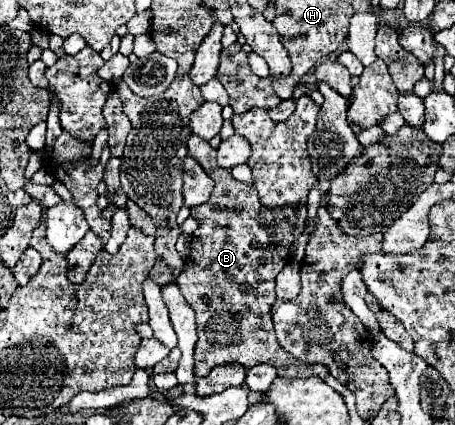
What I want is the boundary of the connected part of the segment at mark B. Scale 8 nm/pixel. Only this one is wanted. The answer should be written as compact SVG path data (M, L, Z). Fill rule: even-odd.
M191 135L187 141L189 155L207 171L207 175L215 181L215 189L211 199L203 205L191 207L191 217L199 221L199 227L191 235L191 253L185 259L185 267L177 279L177 285L189 305L195 309L197 315L197 347L195 347L195 371L197 377L207 375L213 367L225 363L241 363L243 367L253 367L259 363L269 363L277 367L281 377L321 377L329 375L325 365L307 365L287 351L281 349L277 343L273 321L271 321L271 305L275 301L275 277L287 265L289 251L287 247L295 241L295 237L303 231L307 219L307 207L261 207L257 199L257 189L245 183L239 183L231 177L231 169L223 169L217 165L215 155L217 151L197 135Z

